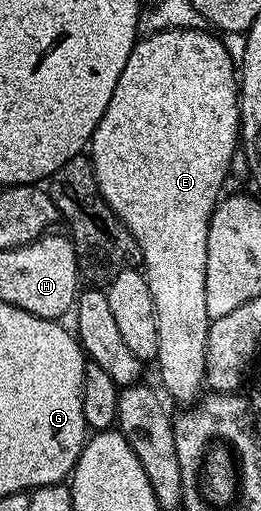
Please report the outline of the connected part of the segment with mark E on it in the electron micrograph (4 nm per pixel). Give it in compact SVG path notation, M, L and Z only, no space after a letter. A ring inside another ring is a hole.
M169 27L167 31L155 31L153 35L139 38L128 57L128 65L124 65L124 73L120 73L120 81L116 81L116 89L112 92L112 101L108 101L108 109L104 109L104 117L96 125L94 135L88 144L88 158L94 166L94 176L98 182L104 201L116 213L116 217L132 233L142 251L141 266L148 281L148 289L152 289L152 305L156 309L156 329L160 333L160 349L156 366L162 374L162 383L166 386L165 394L179 399L182 405L190 405L203 394L206 381L206 350L208 349L208 333L211 318L208 313L208 297L206 296L206 266L208 265L208 229L214 208L223 194L222 182L230 171L230 162L234 159L234 151L240 147L240 116L238 101L240 98L240 75L236 70L236 62L229 55L223 40L217 34L197 27Z

